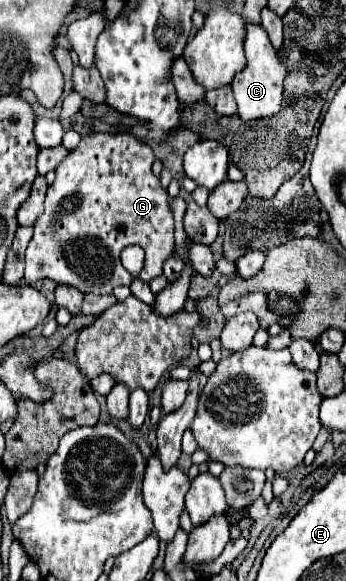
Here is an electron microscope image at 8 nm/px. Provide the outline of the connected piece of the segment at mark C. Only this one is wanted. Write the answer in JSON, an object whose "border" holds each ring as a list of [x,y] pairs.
{"border":[[[246,24],[244,34],[244,52],[246,52],[246,68],[240,70],[232,78],[232,92],[238,104],[238,114],[244,122],[252,122],[258,118],[276,116],[280,112],[282,102],[282,82],[286,78],[286,68],[278,60],[278,54],[266,34],[266,30],[258,24]]]}

